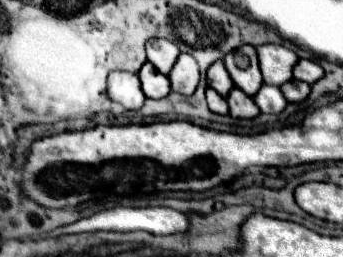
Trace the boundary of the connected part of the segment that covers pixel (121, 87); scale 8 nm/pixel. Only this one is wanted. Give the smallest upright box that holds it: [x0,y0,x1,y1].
[107,71,145,111]

